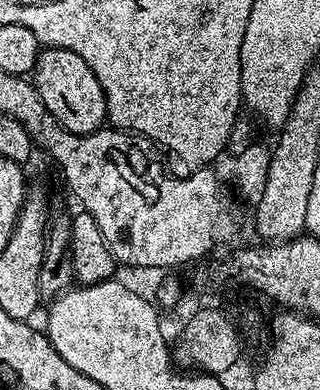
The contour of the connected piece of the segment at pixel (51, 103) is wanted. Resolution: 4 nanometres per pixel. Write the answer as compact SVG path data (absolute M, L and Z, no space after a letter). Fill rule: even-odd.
M49 46L40 49L39 59L33 71L35 91L41 96L45 108L69 132L74 134L92 134L107 122L107 101L105 92L93 76L93 68L77 56L60 46Z

